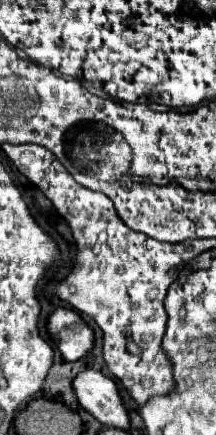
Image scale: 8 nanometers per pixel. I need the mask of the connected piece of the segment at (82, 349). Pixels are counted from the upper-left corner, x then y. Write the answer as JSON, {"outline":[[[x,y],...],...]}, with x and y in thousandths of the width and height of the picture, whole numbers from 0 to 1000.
{"outline":[[[269,706],[222,729],[213,756],[306,830],[380,825],[435,793],[426,756],[380,738],[370,724],[324,710]]]}

